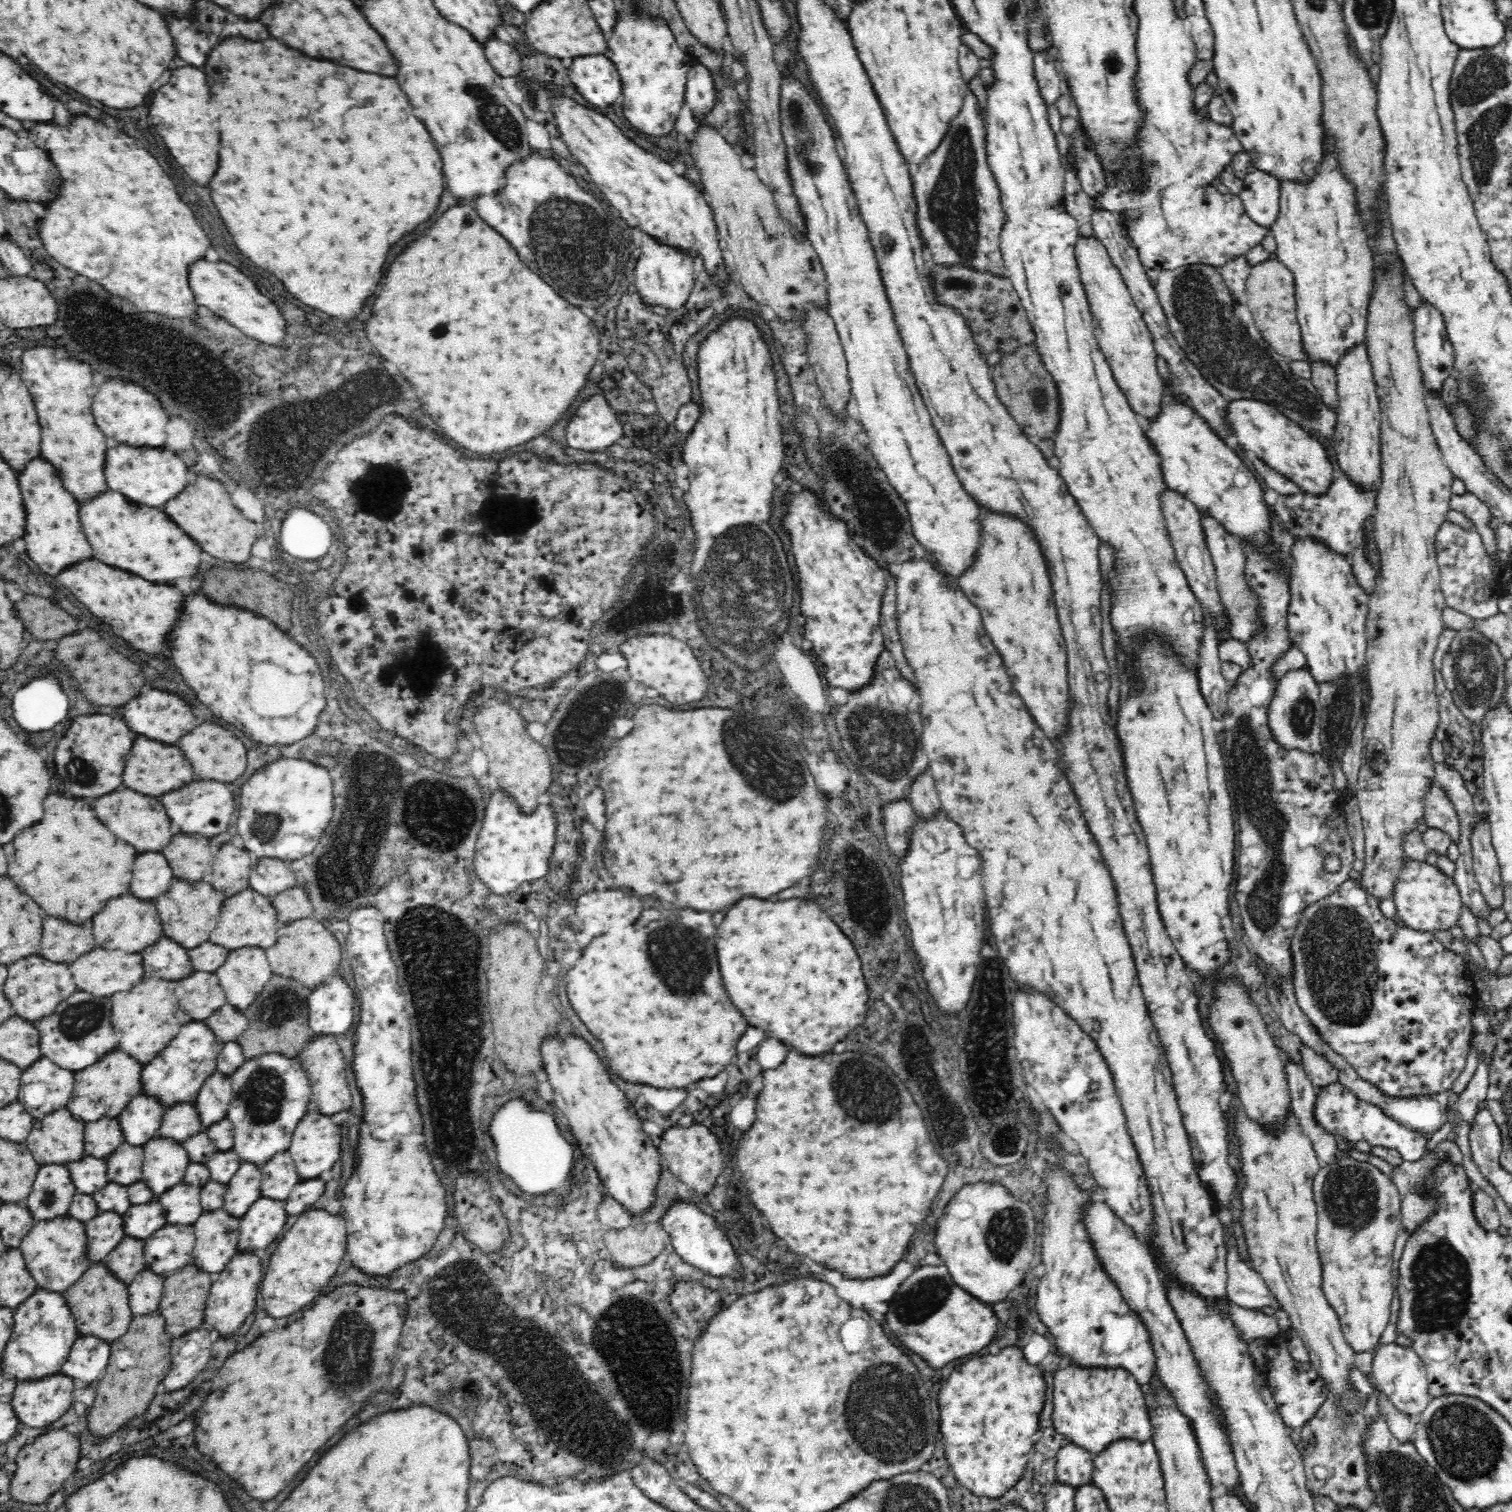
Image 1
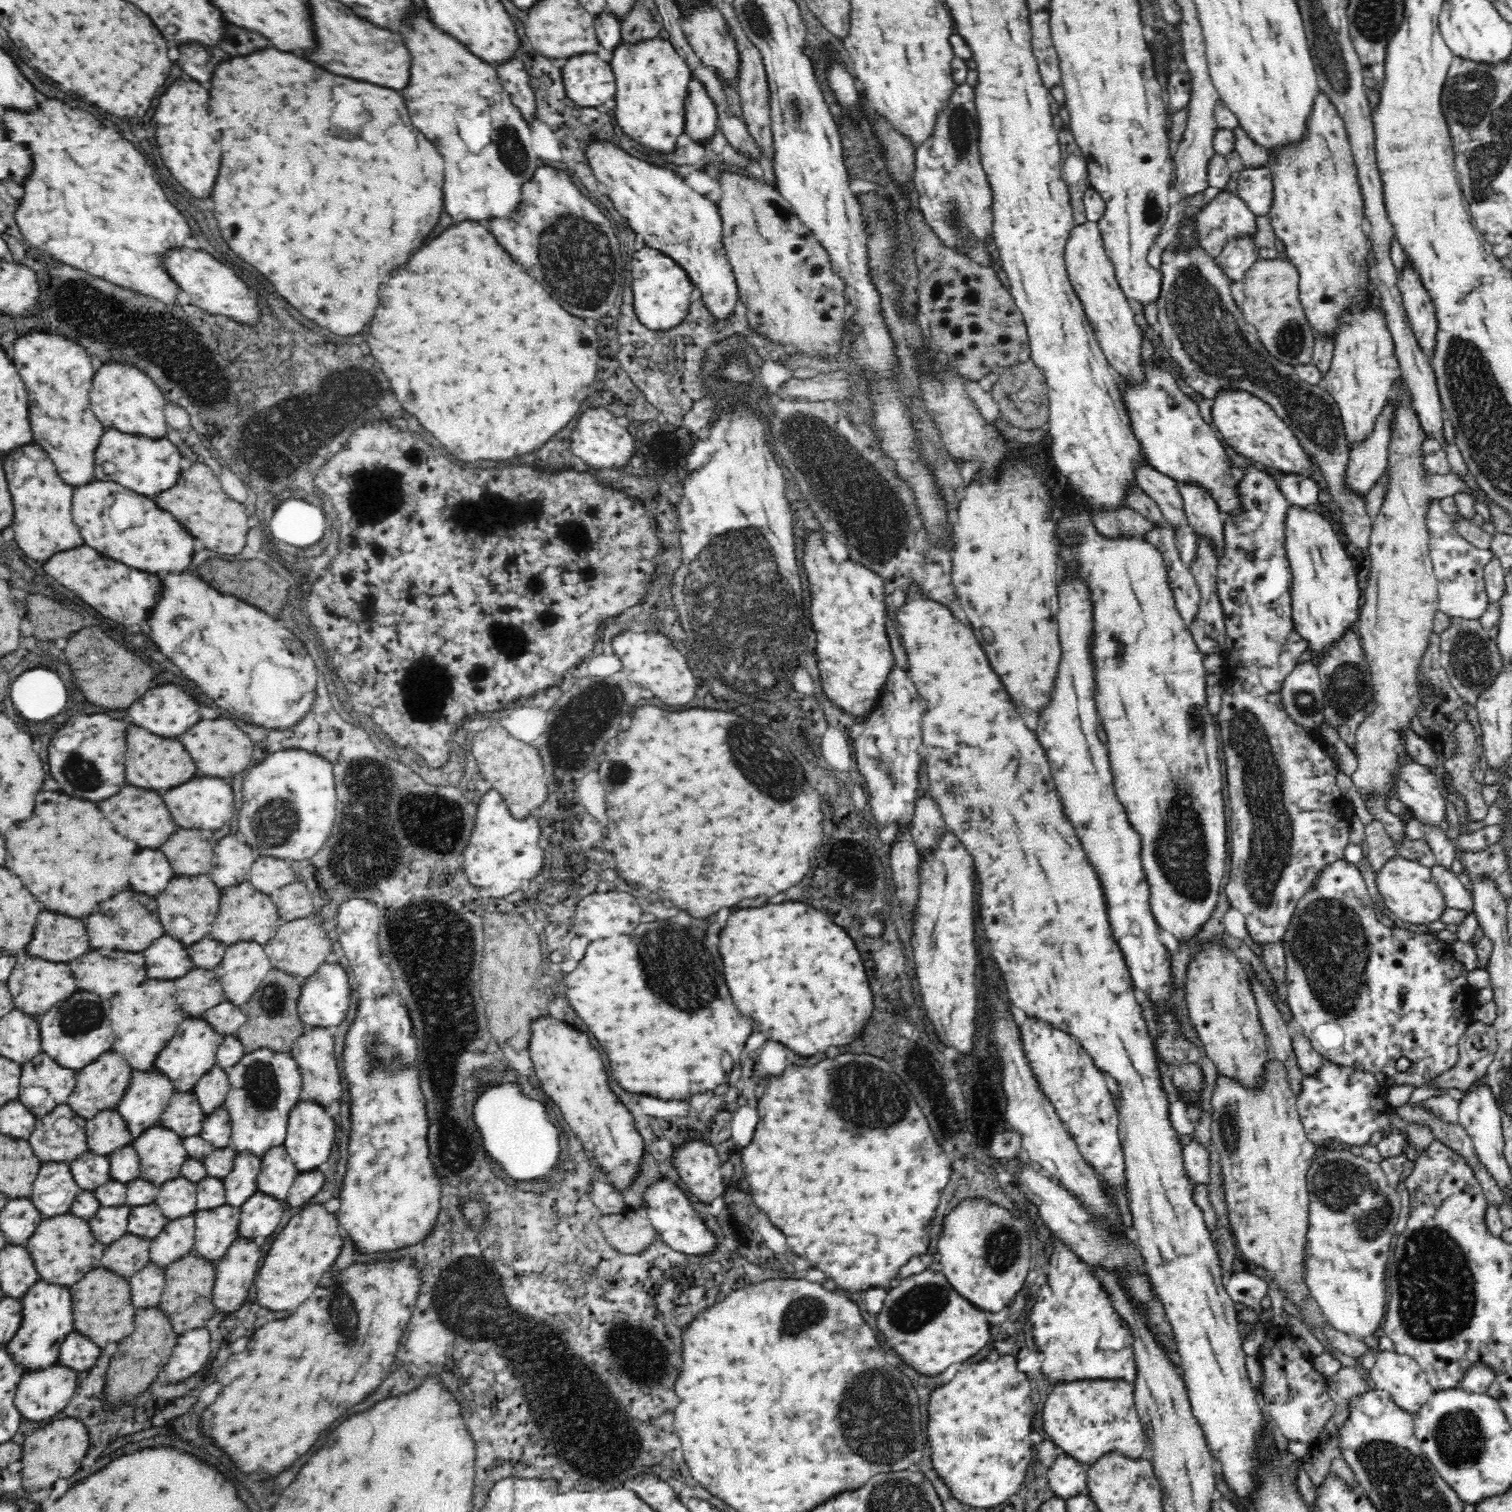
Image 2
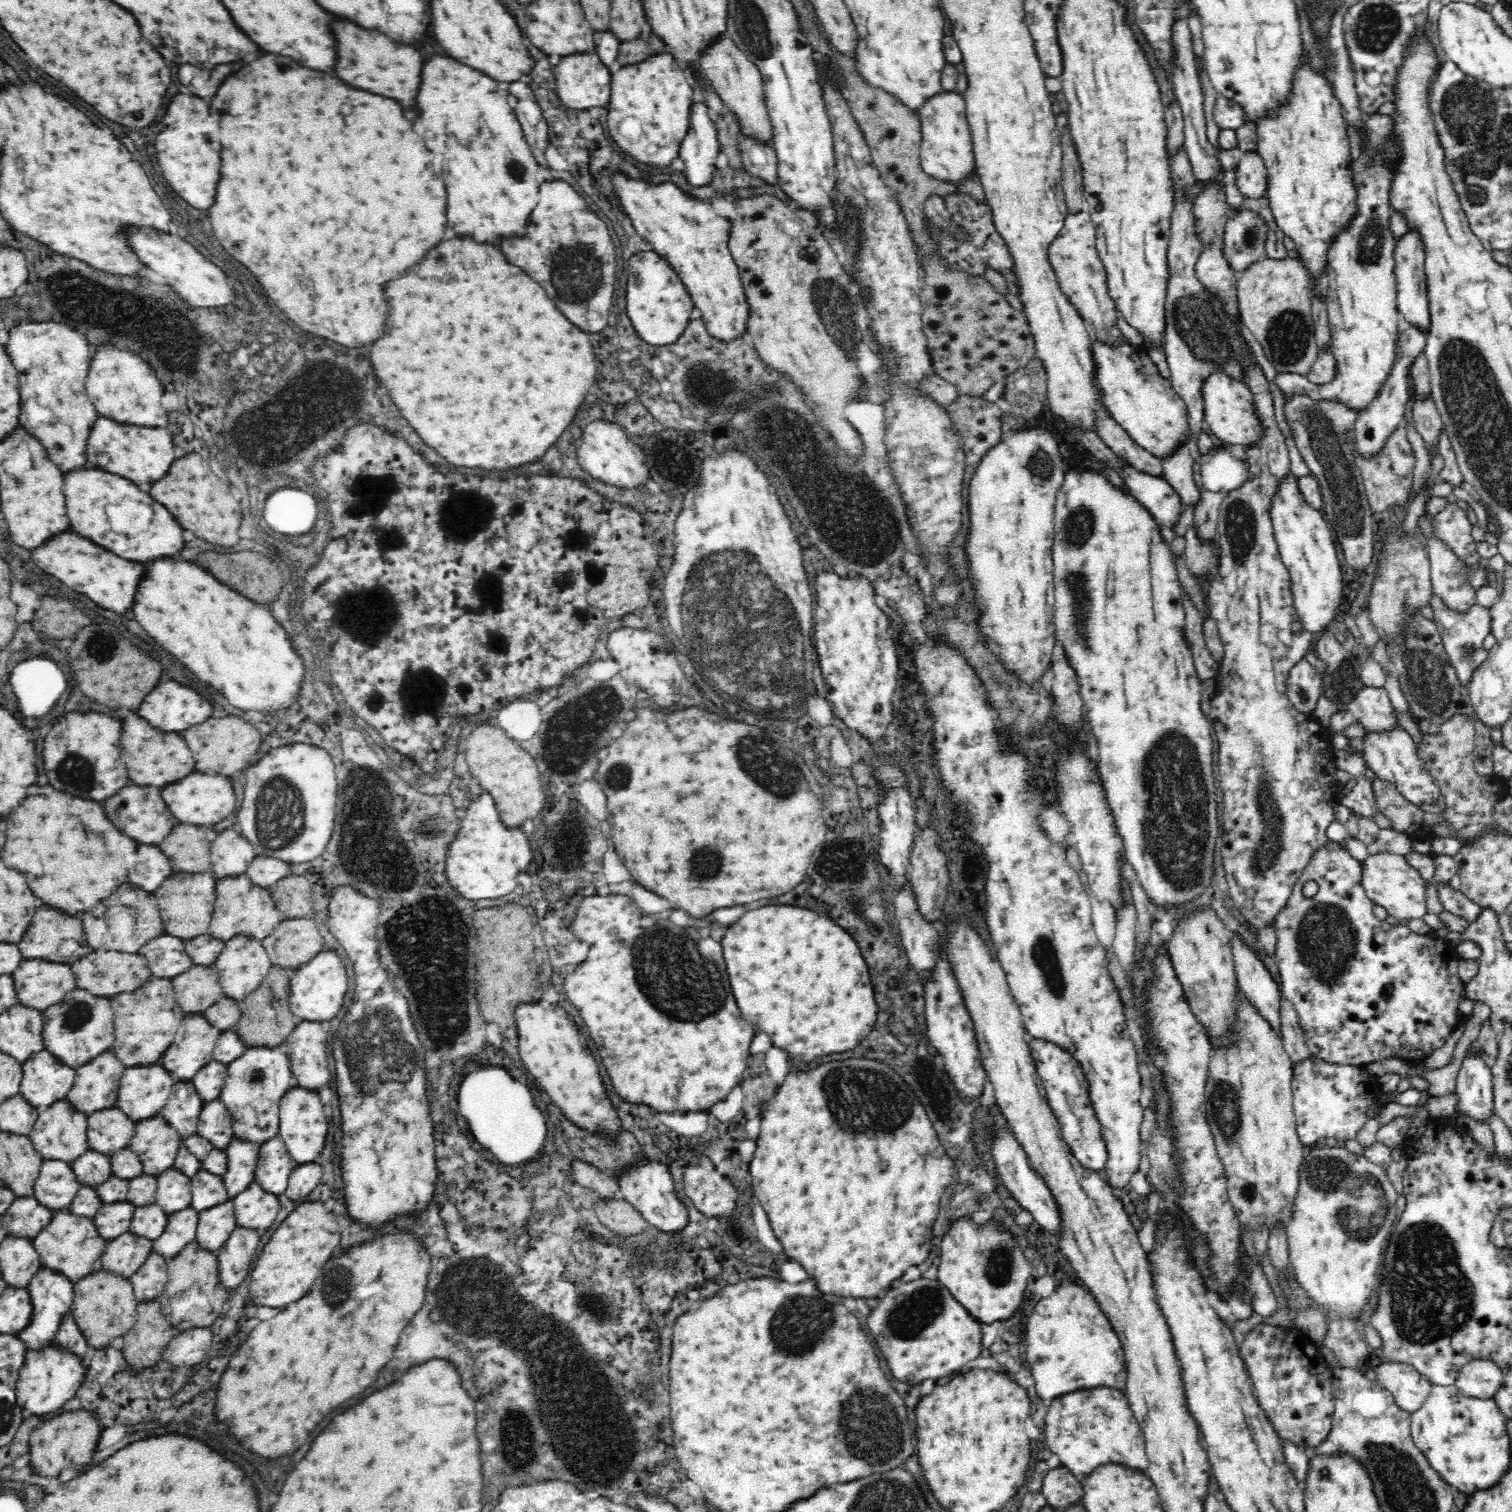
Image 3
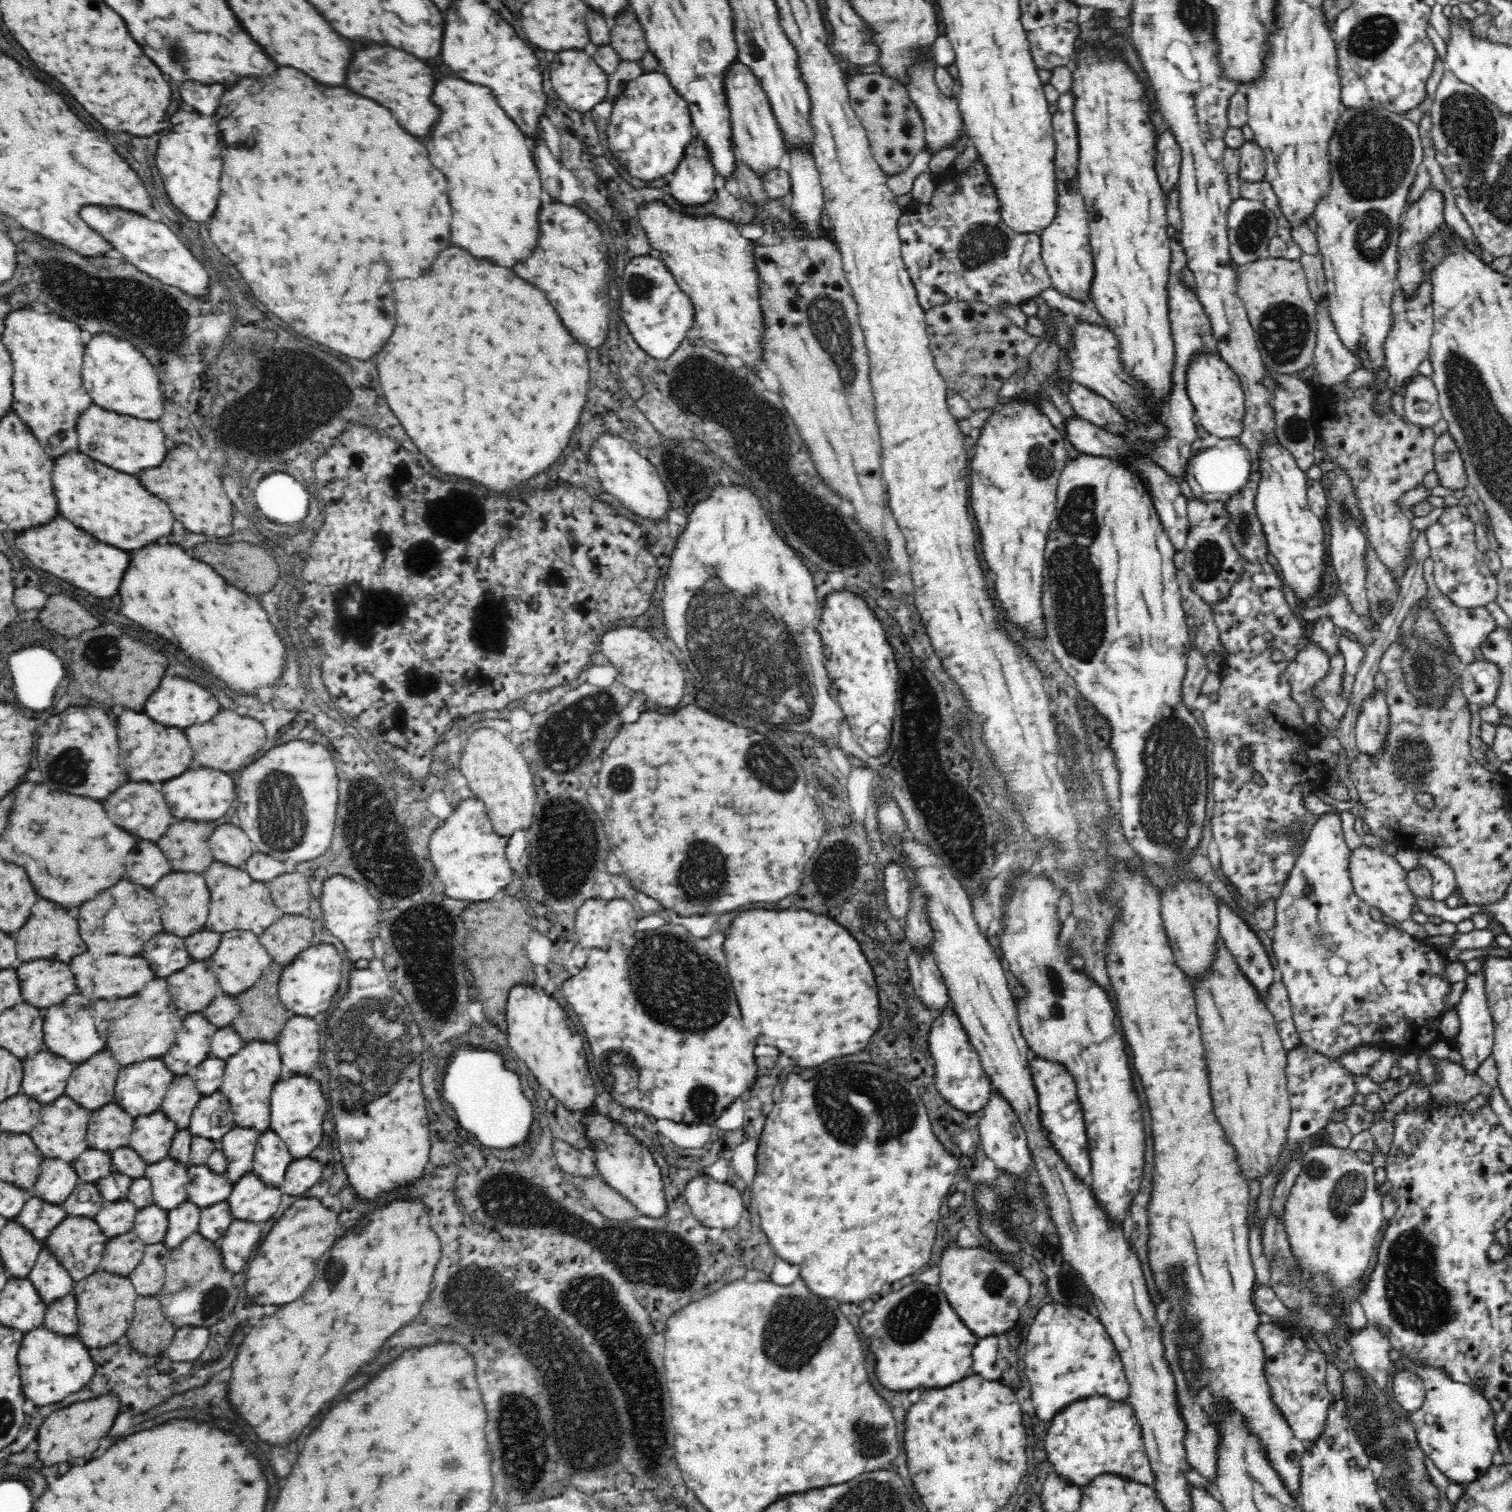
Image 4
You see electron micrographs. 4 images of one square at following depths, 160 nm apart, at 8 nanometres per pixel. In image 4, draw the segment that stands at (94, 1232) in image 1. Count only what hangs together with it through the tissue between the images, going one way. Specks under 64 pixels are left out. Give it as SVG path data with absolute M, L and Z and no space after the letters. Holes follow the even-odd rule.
M106 1202L94 1220L108 1238L114 1238L132 1230L136 1212L138 1208L132 1202Z

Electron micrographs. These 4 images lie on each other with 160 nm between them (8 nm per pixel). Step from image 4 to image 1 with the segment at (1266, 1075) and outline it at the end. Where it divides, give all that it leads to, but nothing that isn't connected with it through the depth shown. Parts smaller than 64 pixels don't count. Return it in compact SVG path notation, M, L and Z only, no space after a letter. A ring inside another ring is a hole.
M1242 1106L1234 1110L1234 1134L1240 1150L1241 1174L1245 1178L1240 1223L1251 1266L1266 1280L1281 1308L1288 1313L1293 1329L1308 1350L1309 1362L1321 1380L1324 1395L1335 1400L1337 1416L1363 1414L1367 1402L1359 1397L1350 1378L1357 1354L1348 1344L1338 1313L1323 1292L1323 1262L1316 1240L1318 1211L1313 1195L1314 1179L1322 1164L1311 1140L1302 1132L1292 1112L1285 1131L1275 1139L1248 1119Z

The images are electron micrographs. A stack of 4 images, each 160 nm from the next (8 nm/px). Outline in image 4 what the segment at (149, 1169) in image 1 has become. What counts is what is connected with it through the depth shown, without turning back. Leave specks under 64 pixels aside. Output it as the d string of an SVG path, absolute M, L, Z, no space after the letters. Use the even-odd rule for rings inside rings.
M162 1110L150 1116L140 1116L134 1124L130 1148L136 1150L146 1164L156 1164L168 1158L176 1134L176 1125Z

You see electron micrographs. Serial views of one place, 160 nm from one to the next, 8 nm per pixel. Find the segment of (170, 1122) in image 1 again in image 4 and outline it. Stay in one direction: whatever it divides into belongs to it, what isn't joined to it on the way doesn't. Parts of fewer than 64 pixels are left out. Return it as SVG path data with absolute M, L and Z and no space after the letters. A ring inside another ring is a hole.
M175 1075L168 1087L162 1110L168 1120L176 1125L177 1130L186 1130L190 1126L192 1112L202 1096L190 1075Z

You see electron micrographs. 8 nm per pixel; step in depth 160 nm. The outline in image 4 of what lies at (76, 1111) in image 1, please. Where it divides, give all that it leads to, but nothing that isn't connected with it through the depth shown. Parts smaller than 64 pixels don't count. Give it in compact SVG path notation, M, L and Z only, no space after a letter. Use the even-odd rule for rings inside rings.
M98 1052L86 1064L80 1064L74 1070L74 1076L68 1080L66 1096L78 1102L82 1108L98 1110L114 1102L114 1082L118 1078L120 1066L110 1052Z

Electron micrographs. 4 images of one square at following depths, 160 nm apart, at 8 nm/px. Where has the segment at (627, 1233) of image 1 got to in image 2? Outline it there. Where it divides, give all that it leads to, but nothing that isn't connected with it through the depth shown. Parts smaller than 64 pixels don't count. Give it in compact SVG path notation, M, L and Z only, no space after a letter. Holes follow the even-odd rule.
M627 1208L624 1213L601 1216L598 1222L608 1244L620 1254L642 1255L652 1242L660 1239L646 1208Z

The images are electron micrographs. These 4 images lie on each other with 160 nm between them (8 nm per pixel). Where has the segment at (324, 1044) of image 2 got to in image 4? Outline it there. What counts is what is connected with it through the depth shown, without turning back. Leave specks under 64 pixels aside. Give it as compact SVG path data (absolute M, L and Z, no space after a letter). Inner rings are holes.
M294 1016L275 1041L288 1075L318 1077L324 1070L320 1059L320 1028L312 1018Z

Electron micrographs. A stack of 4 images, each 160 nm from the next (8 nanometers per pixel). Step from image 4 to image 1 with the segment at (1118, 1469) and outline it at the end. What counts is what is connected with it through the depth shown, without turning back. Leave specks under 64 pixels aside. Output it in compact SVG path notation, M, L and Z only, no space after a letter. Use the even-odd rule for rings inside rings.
M1074 1360L1054 1376L1053 1426L1068 1442L1098 1454L1118 1439L1152 1439L1153 1423L1141 1384L1122 1367L1082 1367Z

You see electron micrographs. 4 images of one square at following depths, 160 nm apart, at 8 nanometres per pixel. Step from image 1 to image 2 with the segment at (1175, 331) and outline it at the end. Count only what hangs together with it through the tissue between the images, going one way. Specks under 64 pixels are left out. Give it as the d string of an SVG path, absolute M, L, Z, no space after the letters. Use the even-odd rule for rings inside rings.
M1192 243L1190 251L1180 252L1180 254L1164 252L1160 271L1161 289L1155 303L1158 307L1163 346L1184 368L1186 384L1207 399L1215 399L1224 391L1246 391L1267 402L1274 412L1290 425L1306 452L1312 457L1314 464L1318 466L1319 476L1324 478L1327 494L1331 496L1332 505L1337 510L1338 527L1345 542L1354 544L1360 550L1368 548L1373 517L1367 511L1364 498L1351 496L1343 486L1343 474L1349 459L1349 445L1346 443L1339 406L1334 397L1323 388L1322 384L1311 385L1300 380L1290 364L1279 362L1270 354L1270 351L1259 340L1257 329L1244 317L1243 310L1240 308L1239 290L1224 274L1222 267L1216 265L1215 258L1206 251L1194 247Z

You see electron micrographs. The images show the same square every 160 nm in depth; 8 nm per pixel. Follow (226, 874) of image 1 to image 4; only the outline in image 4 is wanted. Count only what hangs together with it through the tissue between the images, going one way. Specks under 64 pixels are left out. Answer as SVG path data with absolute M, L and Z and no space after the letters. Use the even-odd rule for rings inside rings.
M224 824L214 830L214 836L210 836L210 852L216 862L238 868L252 856L254 847L251 838L242 832L239 825Z

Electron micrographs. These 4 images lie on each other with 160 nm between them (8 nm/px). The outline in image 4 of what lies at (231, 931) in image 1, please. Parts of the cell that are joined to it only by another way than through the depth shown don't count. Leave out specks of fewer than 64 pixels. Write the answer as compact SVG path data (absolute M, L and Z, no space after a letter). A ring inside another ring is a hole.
M214 862L206 872L206 882L212 892L212 906L206 928L210 932L230 932L230 930L252 930L260 936L268 927L275 924L284 913L272 900L269 888L265 883L254 880L243 868L230 868Z

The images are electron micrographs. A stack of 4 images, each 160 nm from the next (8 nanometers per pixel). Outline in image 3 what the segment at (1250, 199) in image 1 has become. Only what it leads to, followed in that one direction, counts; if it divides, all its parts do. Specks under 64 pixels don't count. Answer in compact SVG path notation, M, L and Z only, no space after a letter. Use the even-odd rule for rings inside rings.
M1256 151L1243 154L1235 174L1235 183L1244 198L1258 200L1267 196L1267 168Z

